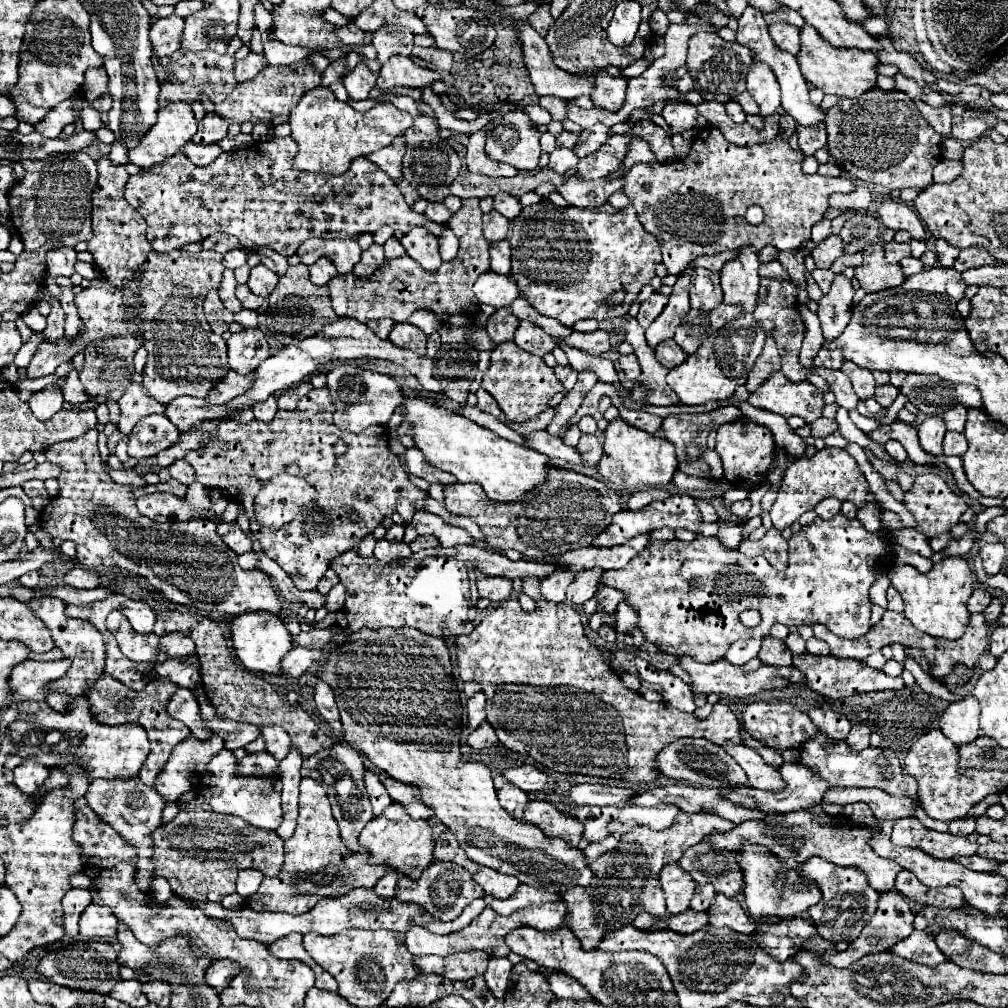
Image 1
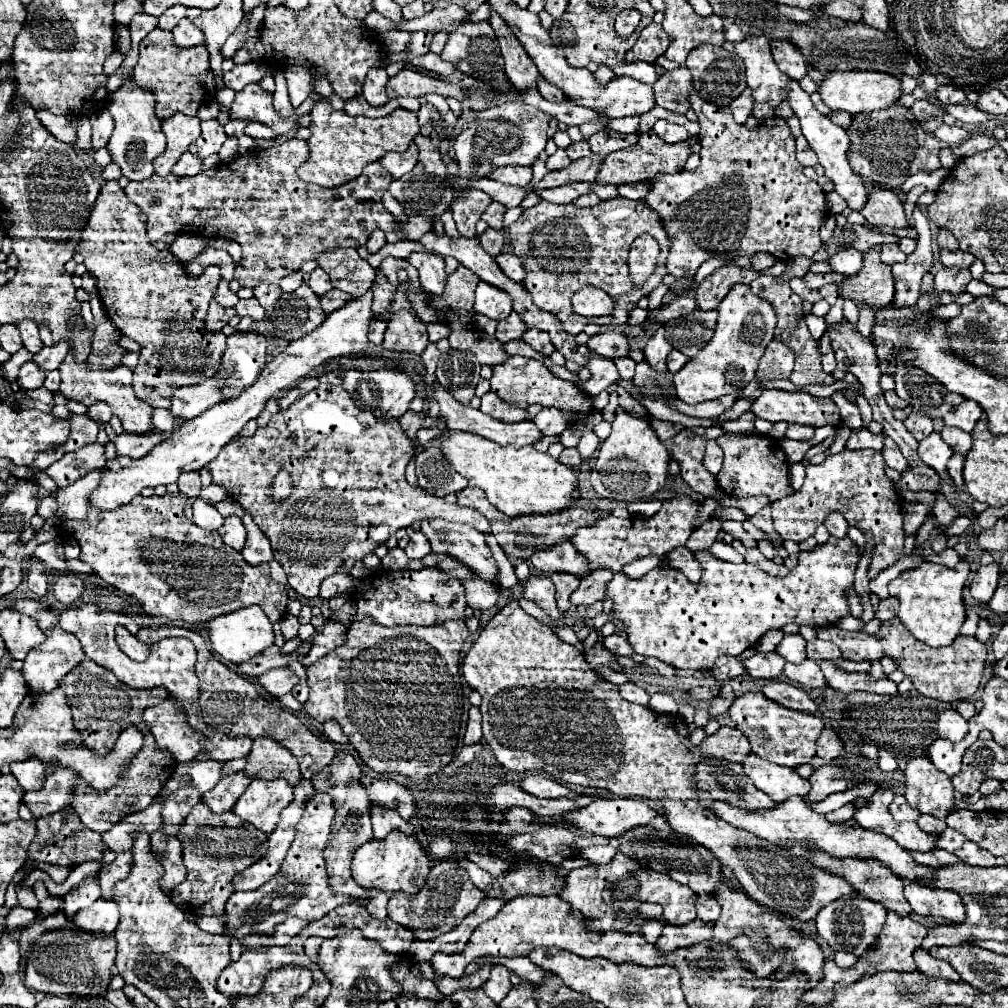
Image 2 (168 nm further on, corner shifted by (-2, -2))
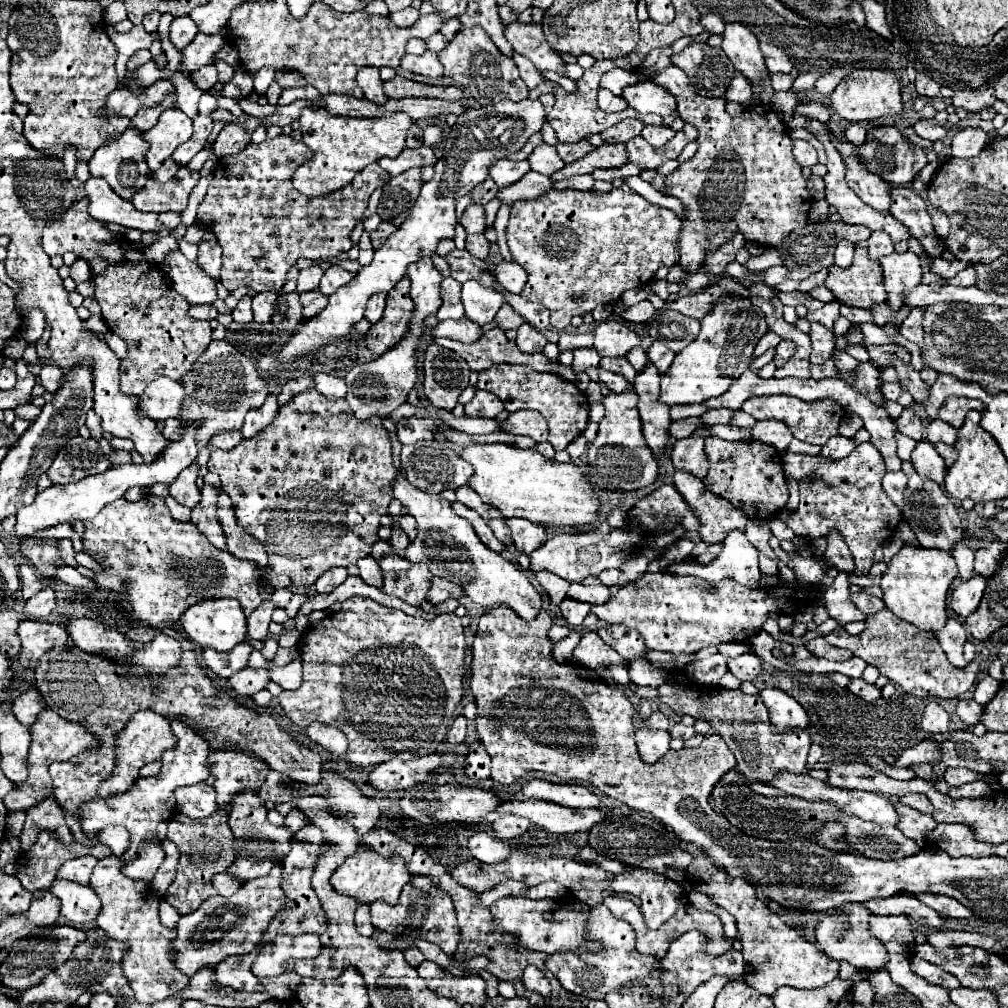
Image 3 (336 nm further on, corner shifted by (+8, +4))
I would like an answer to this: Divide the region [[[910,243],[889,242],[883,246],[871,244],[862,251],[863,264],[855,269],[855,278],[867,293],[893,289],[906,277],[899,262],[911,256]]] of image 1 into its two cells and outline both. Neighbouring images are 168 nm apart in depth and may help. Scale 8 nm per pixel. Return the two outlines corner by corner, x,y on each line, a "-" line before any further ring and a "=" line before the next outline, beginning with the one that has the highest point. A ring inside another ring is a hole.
898,241
889,242
883,245
883,257
889,264
898,264
901,260
911,256
910,243
900,243
=
871,244
862,251
863,264
855,269
855,278
867,293
893,289
906,277
900,264
889,264
883,257
883,246

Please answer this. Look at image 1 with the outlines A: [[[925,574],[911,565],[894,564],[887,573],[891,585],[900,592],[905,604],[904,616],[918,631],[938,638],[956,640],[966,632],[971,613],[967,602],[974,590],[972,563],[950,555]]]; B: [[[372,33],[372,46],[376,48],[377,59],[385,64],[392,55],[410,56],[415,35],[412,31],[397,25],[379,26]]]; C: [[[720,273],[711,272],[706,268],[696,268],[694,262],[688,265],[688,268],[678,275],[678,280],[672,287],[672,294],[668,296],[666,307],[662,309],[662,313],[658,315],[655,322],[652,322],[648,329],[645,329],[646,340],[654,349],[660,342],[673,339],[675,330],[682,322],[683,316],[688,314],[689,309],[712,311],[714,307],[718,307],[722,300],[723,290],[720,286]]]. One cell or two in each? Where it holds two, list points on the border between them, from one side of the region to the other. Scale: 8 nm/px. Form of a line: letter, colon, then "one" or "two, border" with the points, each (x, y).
A: one
B: one
C: two, border (695, 267), (688, 285), (688, 304), (690, 307)

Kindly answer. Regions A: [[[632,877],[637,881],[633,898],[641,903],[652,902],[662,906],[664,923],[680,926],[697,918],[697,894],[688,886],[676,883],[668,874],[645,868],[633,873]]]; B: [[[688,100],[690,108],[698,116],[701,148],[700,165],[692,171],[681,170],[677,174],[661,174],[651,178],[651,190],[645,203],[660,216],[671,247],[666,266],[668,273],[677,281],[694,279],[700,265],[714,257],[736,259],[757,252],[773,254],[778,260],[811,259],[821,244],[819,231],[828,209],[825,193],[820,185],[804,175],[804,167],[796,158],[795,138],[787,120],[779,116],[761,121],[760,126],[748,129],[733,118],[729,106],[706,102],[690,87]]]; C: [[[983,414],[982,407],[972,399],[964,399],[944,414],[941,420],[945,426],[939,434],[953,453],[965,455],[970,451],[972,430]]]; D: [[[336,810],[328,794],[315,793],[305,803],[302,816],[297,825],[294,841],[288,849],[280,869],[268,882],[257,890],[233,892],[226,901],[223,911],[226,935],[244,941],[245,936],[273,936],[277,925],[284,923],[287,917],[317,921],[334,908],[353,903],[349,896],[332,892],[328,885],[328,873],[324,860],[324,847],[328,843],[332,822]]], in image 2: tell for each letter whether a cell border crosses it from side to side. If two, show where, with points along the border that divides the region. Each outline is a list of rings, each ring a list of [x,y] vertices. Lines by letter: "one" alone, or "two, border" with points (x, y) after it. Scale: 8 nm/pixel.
A: one
B: one
C: two, border (945, 426), (954, 426), (970, 433)
D: one

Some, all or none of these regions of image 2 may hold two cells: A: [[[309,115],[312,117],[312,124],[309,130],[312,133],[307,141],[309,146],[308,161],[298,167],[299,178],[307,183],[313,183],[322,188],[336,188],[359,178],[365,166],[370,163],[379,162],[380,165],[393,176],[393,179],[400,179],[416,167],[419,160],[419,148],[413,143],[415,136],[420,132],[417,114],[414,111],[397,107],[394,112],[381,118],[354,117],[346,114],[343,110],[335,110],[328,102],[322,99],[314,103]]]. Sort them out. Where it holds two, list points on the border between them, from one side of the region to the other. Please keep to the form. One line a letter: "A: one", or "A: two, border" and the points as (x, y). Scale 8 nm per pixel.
A: two, border (413, 143), (403, 152), (388, 151), (379, 161)

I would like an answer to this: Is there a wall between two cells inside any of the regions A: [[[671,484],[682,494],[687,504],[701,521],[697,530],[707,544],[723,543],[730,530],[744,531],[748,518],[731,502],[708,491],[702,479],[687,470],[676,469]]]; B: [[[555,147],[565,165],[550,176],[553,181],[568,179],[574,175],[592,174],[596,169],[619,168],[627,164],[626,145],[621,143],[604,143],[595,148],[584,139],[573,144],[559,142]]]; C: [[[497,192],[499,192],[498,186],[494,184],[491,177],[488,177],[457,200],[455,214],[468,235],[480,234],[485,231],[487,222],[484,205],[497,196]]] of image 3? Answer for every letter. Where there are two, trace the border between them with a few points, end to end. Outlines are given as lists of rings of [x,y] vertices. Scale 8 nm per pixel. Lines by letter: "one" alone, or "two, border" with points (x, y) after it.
A: one
B: two, border (594, 147), (581, 157), (565, 163)
C: two, border (483, 205), (472, 203), (463, 212), (461, 219)

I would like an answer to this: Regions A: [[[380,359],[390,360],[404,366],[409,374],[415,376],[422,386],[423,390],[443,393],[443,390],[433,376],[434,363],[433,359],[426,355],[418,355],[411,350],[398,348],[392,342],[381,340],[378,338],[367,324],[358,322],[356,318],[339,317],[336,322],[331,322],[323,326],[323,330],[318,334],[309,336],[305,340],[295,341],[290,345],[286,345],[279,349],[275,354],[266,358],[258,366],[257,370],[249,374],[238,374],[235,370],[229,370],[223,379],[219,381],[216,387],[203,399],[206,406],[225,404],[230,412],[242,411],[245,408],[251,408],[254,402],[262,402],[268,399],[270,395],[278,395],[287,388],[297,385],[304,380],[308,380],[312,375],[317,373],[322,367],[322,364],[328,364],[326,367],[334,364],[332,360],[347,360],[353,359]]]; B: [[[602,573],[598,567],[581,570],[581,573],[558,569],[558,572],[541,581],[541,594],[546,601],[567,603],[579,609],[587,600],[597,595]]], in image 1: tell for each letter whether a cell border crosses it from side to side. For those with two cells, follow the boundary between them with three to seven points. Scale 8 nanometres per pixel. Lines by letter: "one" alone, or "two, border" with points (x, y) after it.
A: two, border (255, 371), (253, 384), (243, 394), (231, 398), (225, 405)
B: two, border (575, 573), (572, 581), (565, 589), (566, 602)

